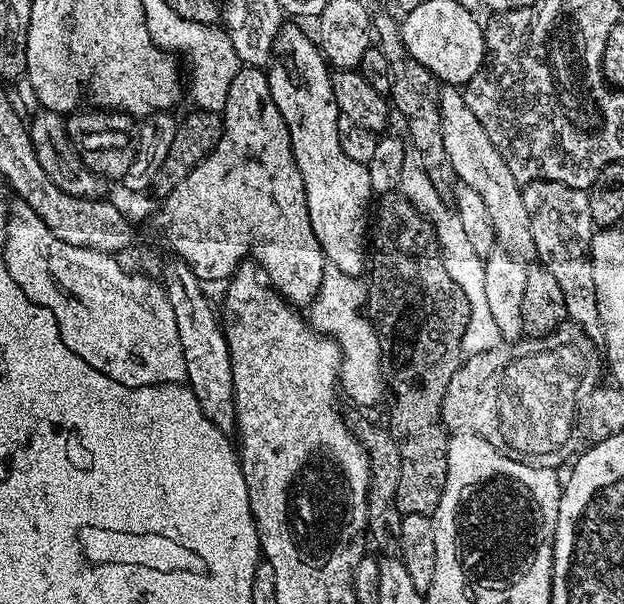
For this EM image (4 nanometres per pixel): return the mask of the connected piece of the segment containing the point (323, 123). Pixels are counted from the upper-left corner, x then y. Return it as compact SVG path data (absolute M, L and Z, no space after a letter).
M285 23L276 36L272 59L266 69L270 94L274 98L276 112L282 114L290 134L294 162L298 162L298 174L302 174L302 186L306 190L310 226L314 226L314 238L318 238L318 246L322 246L325 261L329 265L338 263L345 271L356 272L361 262L361 236L364 233L364 211L367 210L365 201L374 196L368 165L354 162L354 158L342 152L342 142L338 138L338 122L342 114L338 110L338 102L334 102L330 65L317 41L313 37L311 40L296 24L299 23Z

